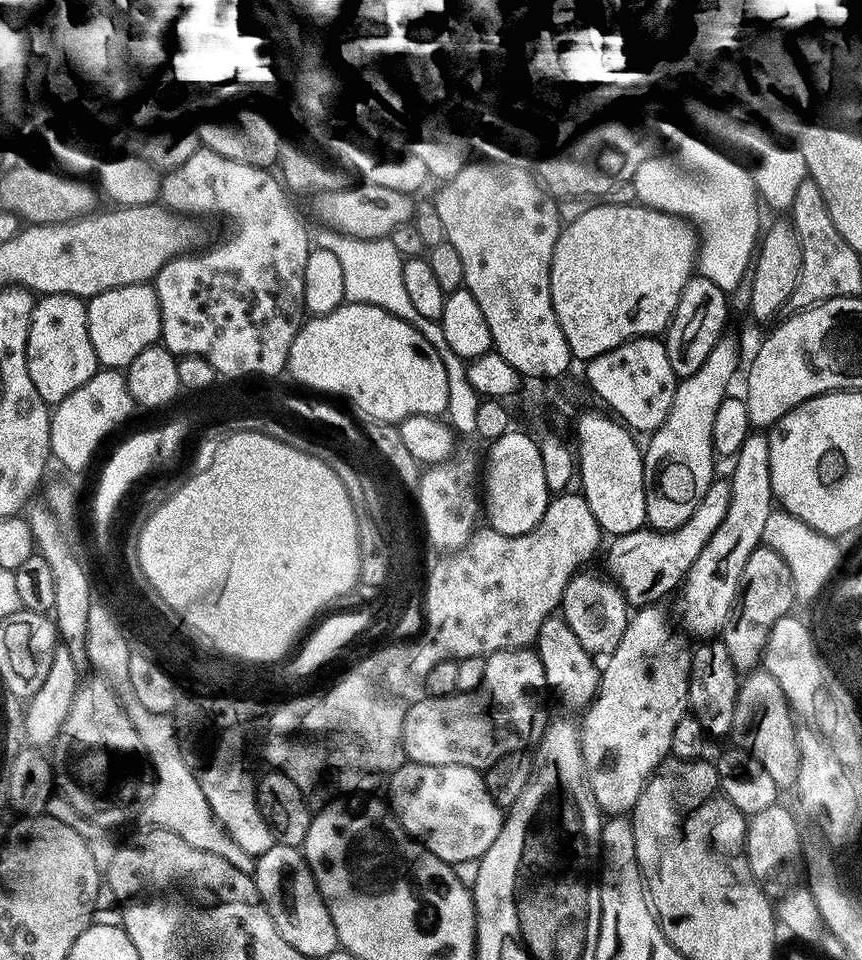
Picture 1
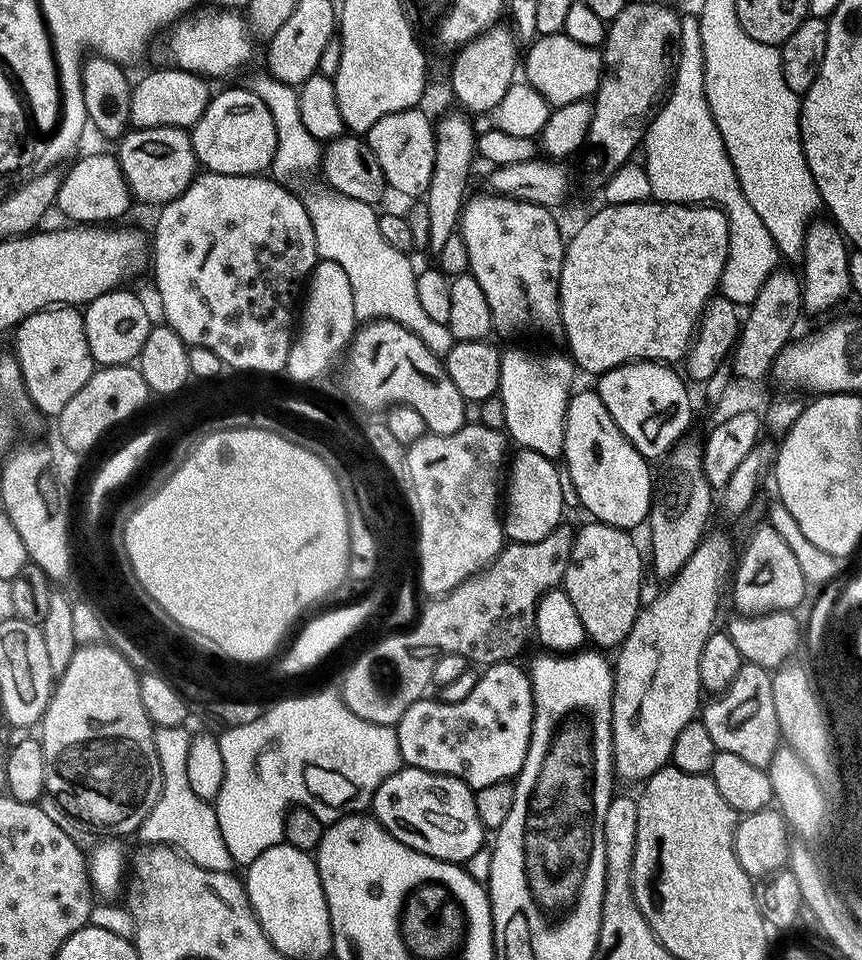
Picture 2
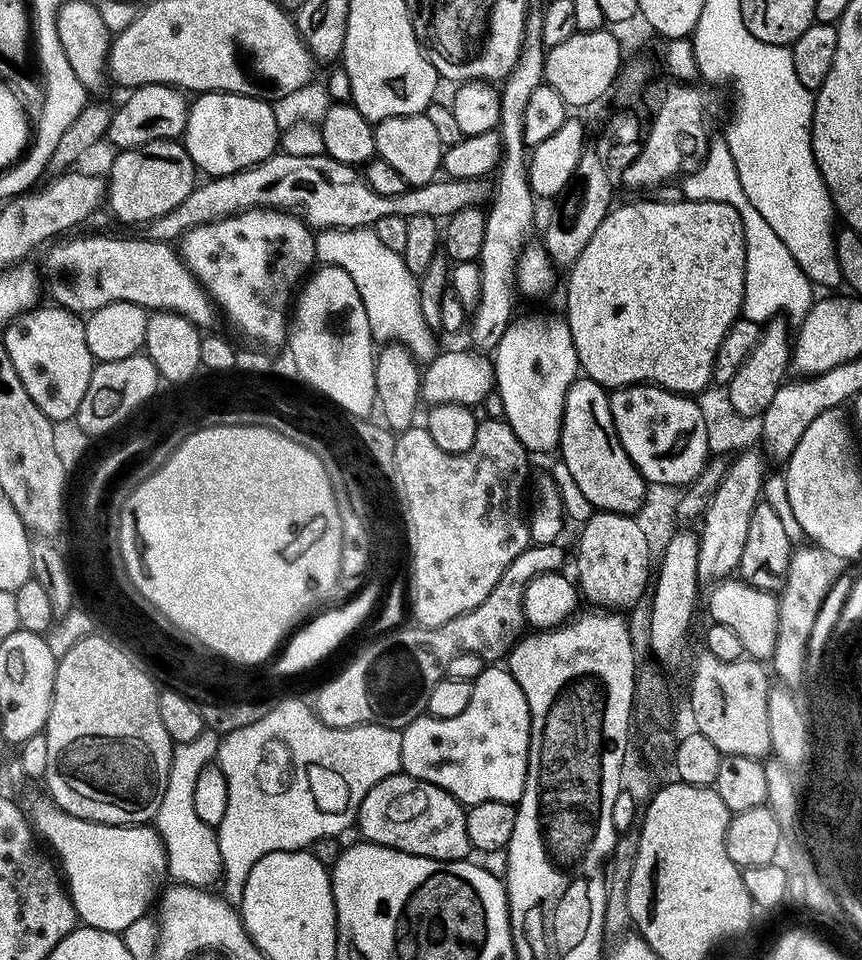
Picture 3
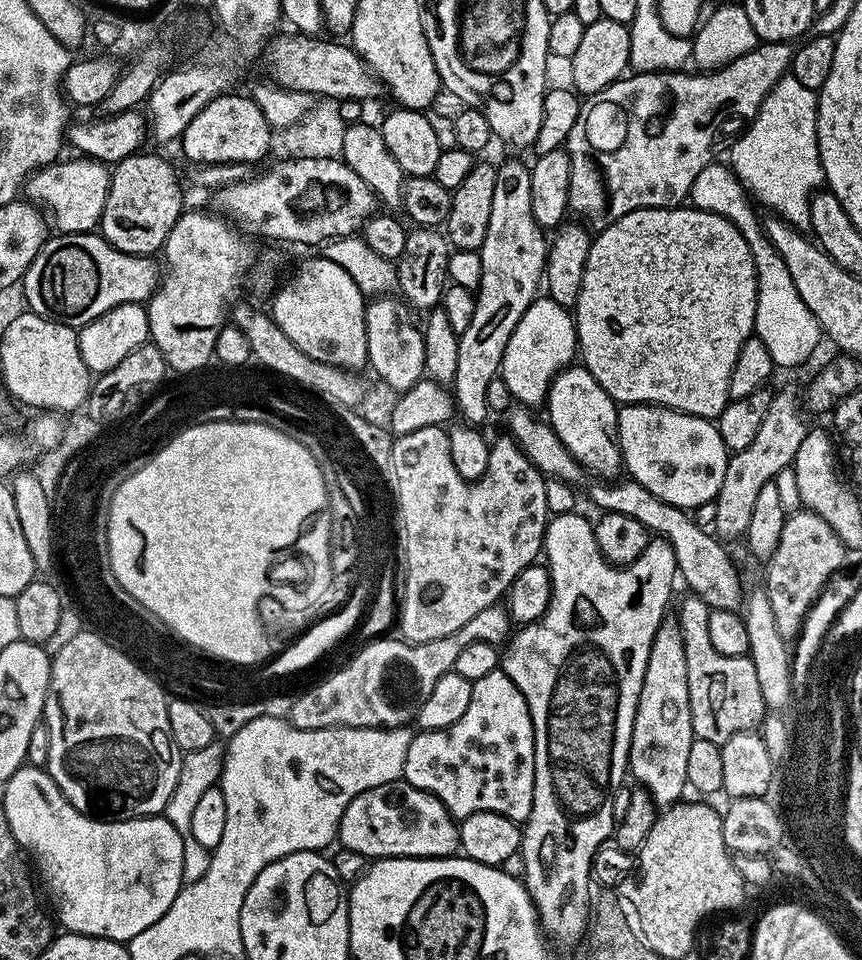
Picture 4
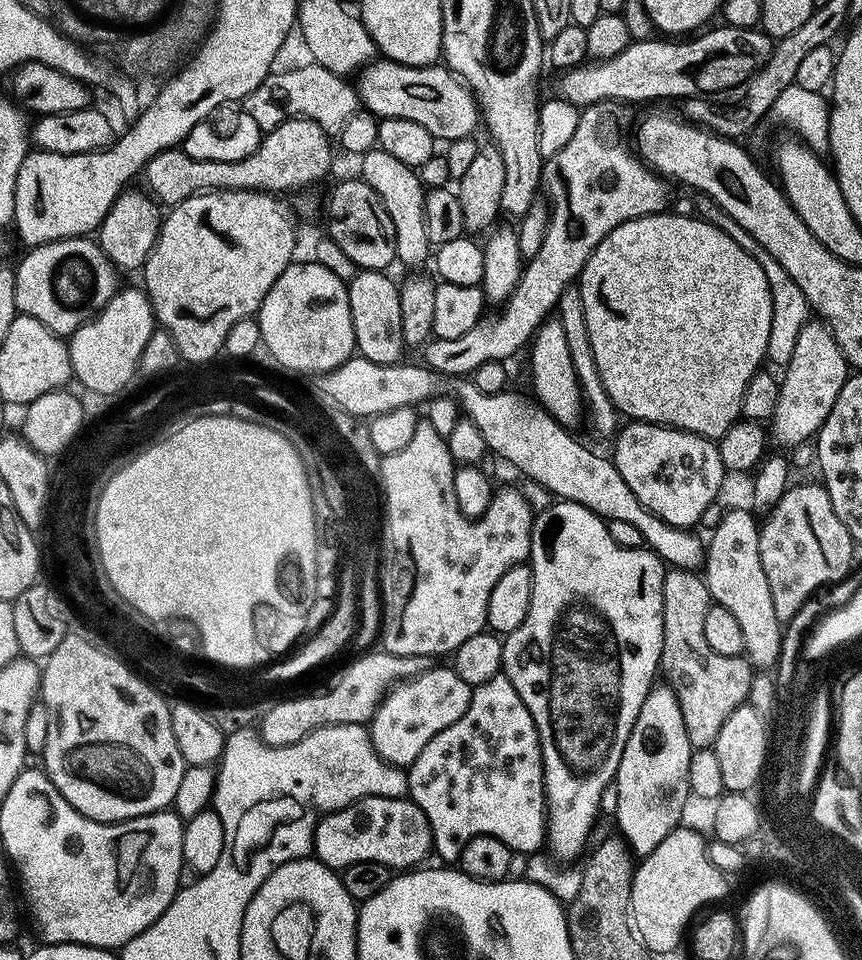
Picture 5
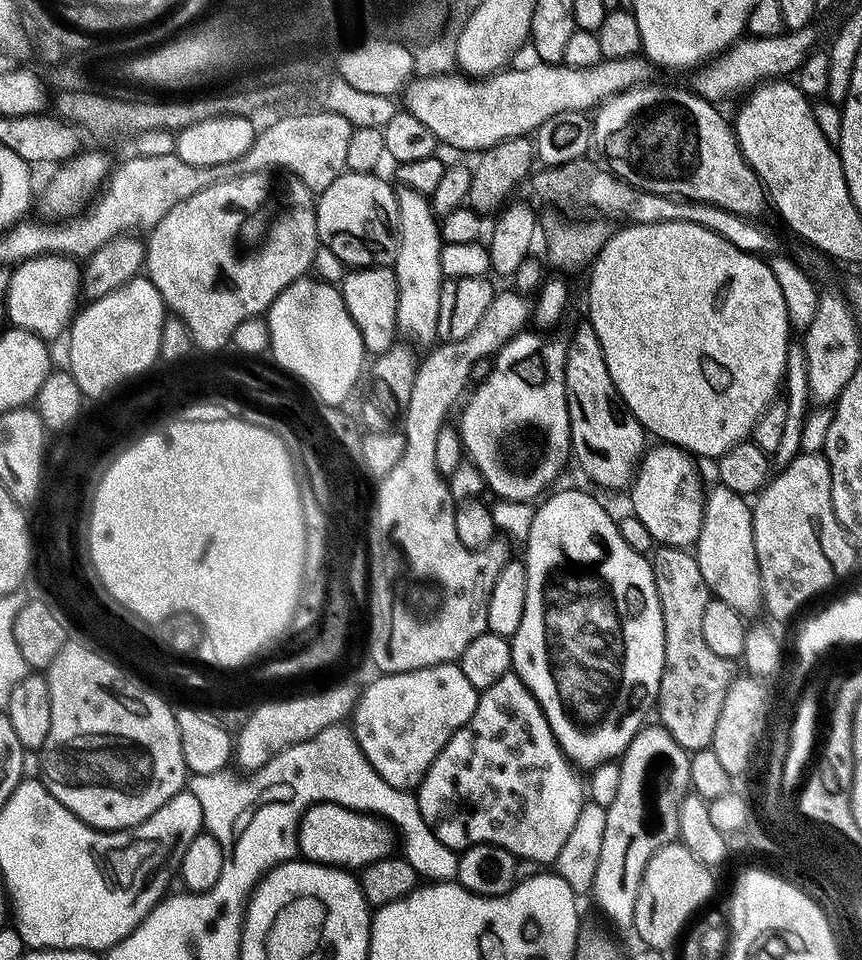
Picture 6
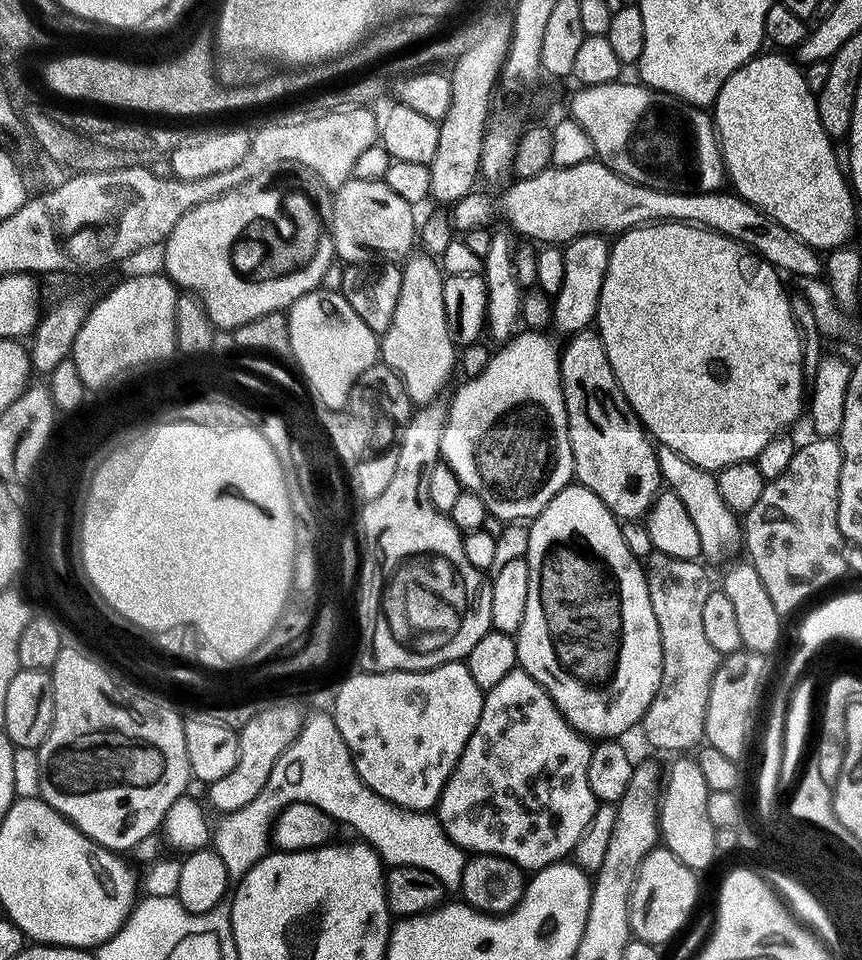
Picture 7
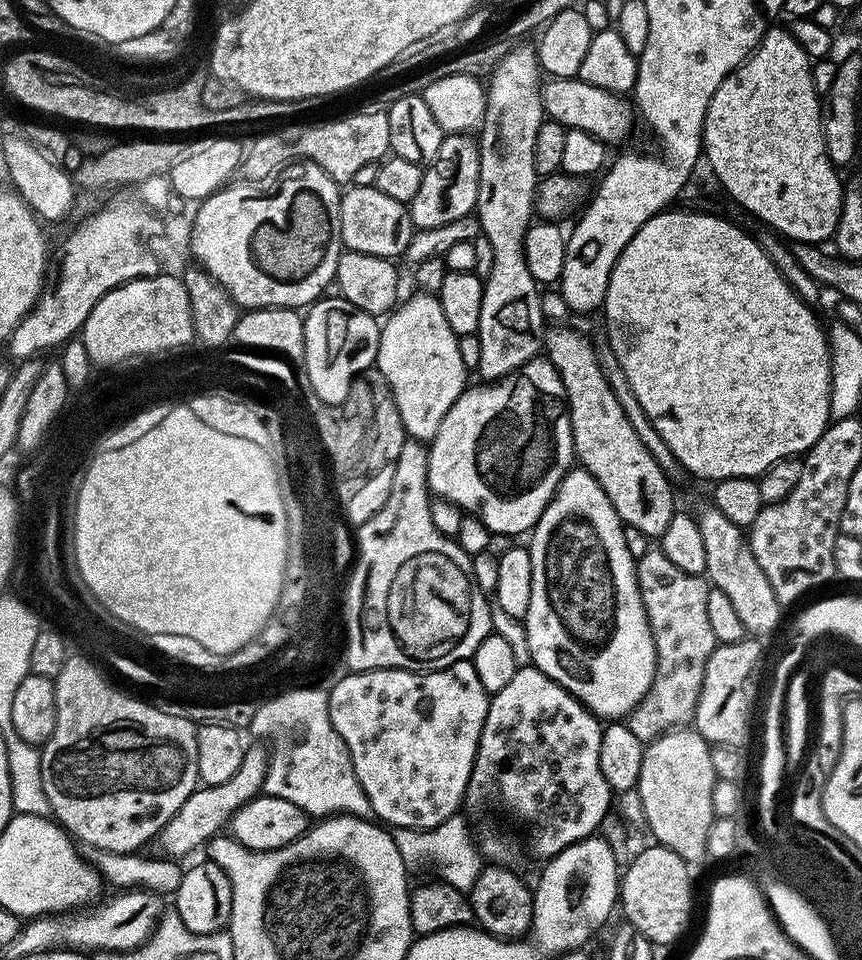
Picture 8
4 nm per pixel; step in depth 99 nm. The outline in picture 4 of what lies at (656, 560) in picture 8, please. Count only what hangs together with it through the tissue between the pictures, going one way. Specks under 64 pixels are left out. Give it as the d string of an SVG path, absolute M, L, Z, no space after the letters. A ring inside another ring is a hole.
M688 594L680 604L678 627L685 654L688 675L688 701L692 707L692 735L697 740L709 740L722 745L731 736L755 729L766 715L762 690L759 689L754 662L748 656L718 654L710 642L706 601Z

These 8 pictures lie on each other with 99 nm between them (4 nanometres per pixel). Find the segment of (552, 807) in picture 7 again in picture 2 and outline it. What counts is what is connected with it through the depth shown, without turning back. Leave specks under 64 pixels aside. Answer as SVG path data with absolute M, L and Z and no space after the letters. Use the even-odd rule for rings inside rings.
M487 665L477 675L474 690L462 702L446 702L443 698L414 702L394 725L401 761L410 768L458 778L473 790L519 776L530 746L534 698L532 677L518 665Z

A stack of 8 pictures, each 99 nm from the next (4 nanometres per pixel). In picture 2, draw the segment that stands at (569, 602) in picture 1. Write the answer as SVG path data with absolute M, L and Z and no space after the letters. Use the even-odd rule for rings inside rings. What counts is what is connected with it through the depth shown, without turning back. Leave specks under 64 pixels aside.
M589 522L580 529L575 529L572 541L572 553L570 562L566 566L566 574L562 581L564 593L570 598L578 618L582 618L584 635L589 641L592 640L597 649L611 650L619 649L620 644L630 634L634 626L636 616L642 607L640 600L640 587L644 584L644 568L646 572L646 560L640 557L640 548L632 541L631 531L616 528L599 522Z

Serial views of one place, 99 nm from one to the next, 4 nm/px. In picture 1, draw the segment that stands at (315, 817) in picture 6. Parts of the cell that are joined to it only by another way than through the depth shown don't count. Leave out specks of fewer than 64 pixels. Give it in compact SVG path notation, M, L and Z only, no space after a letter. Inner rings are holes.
M404 762L391 773L388 784L388 796L391 811L401 827L405 829L422 847L438 859L450 865L464 862L466 859L479 860L490 850L494 838L498 838L504 824L505 813L490 798L481 769L470 766L426 766Z

